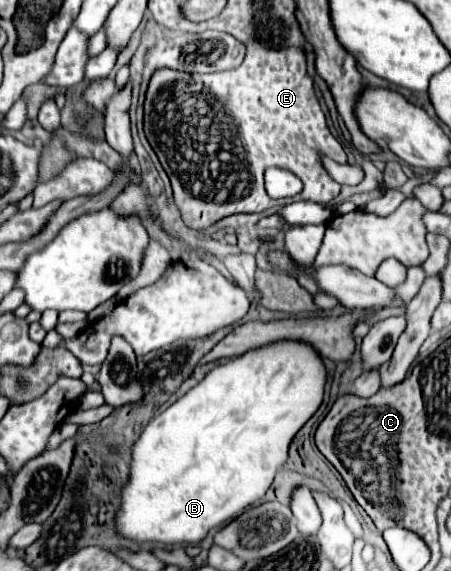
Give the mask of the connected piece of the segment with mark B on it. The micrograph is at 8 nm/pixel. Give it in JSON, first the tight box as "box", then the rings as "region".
{"box":[116,342,326,544],"region":[[[274,342],[272,346],[260,346],[260,350],[250,350],[248,354],[236,356],[228,360],[226,364],[216,366],[212,372],[206,374],[206,378],[196,384],[192,390],[188,390],[180,400],[176,400],[170,408],[166,408],[162,414],[158,414],[140,434],[132,448],[132,464],[130,464],[130,480],[122,490],[122,500],[120,500],[120,510],[116,516],[116,530],[118,534],[138,540],[138,542],[162,542],[162,544],[198,544],[210,528],[222,526],[224,522],[230,522],[238,514],[242,514],[248,506],[252,506],[256,500],[260,500],[266,490],[270,488],[278,468],[286,462],[288,458],[288,448],[296,432],[316,414],[324,400],[324,386],[326,386],[326,366],[316,350],[308,346],[306,342]]]}

